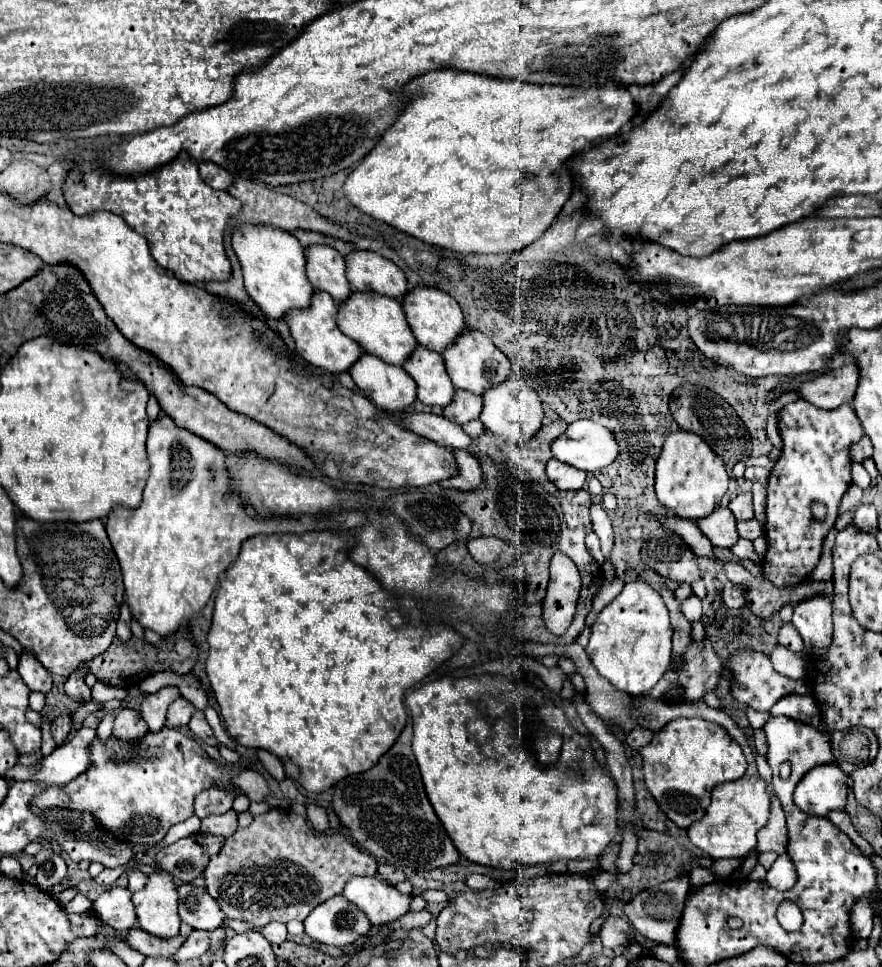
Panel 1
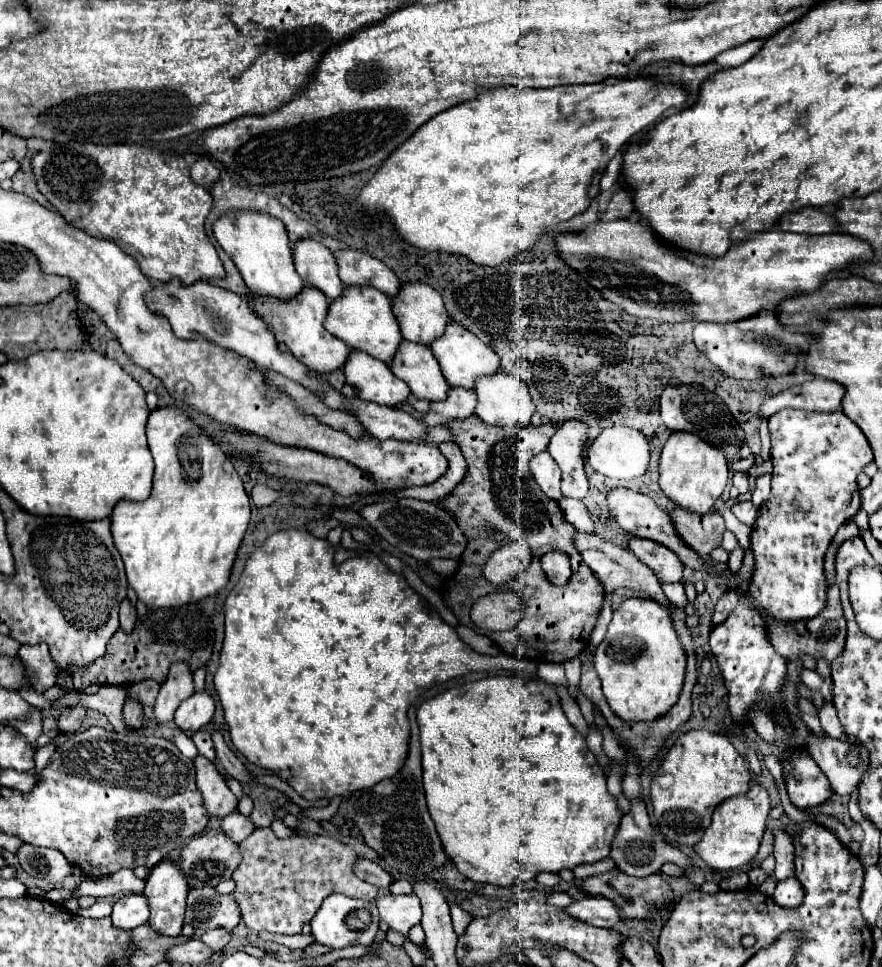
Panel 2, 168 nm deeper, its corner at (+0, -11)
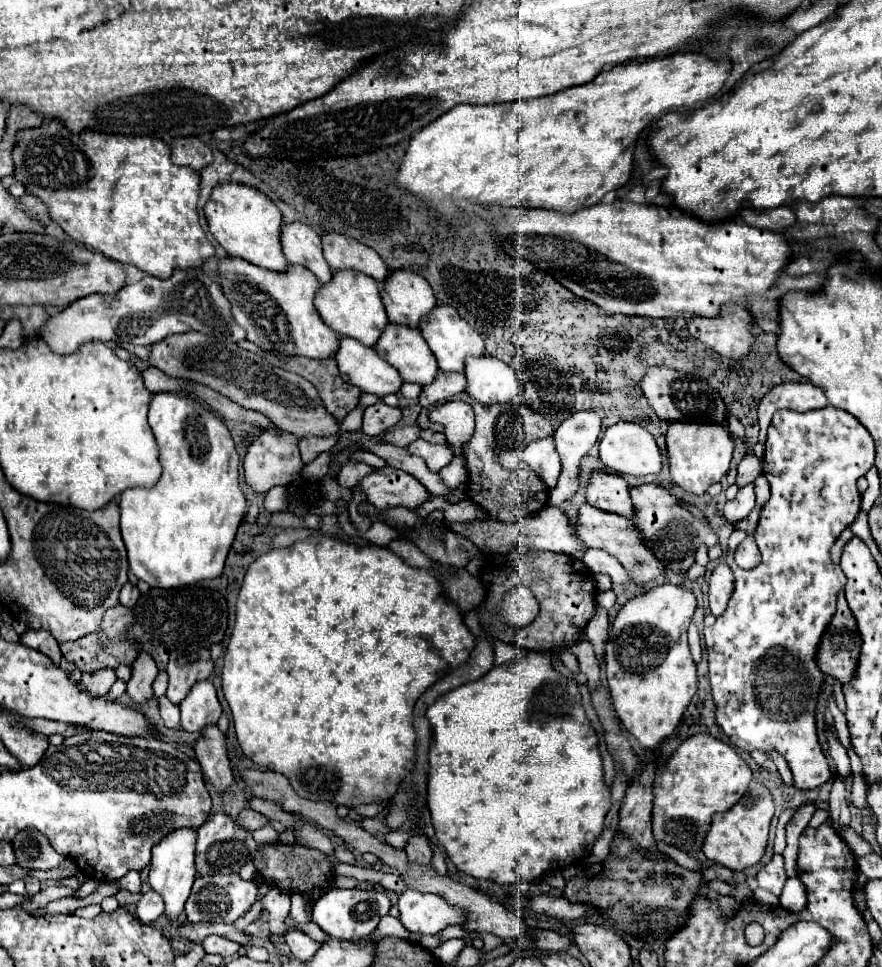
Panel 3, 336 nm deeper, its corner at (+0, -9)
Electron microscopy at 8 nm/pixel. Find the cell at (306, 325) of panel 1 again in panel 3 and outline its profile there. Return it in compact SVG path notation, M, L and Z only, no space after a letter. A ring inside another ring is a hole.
M228 256L218 262L216 282L232 304L234 320L246 330L246 340L262 350L308 358L328 358L338 350L338 334L324 324L314 306L314 294L320 282L304 266L288 264L284 272L272 272L242 258Z

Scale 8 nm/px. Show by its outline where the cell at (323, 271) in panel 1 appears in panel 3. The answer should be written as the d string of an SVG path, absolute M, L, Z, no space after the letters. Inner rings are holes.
M304 222L282 224L280 230L280 244L286 260L290 264L300 264L308 268L318 282L326 284L332 278L332 270L322 254L320 236Z

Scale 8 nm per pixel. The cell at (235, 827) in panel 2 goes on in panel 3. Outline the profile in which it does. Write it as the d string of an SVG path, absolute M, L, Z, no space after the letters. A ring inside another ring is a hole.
M246 808L246 810L242 810L242 814L238 816L236 822L238 822L240 826L244 826L246 830L254 832L254 830L258 830L258 828L264 828L264 826L268 824L268 818L264 818L264 814L258 814L258 812Z

